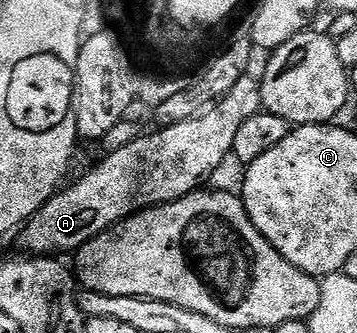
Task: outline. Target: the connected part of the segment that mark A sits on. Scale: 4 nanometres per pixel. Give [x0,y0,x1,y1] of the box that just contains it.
[17,75,262,255]

